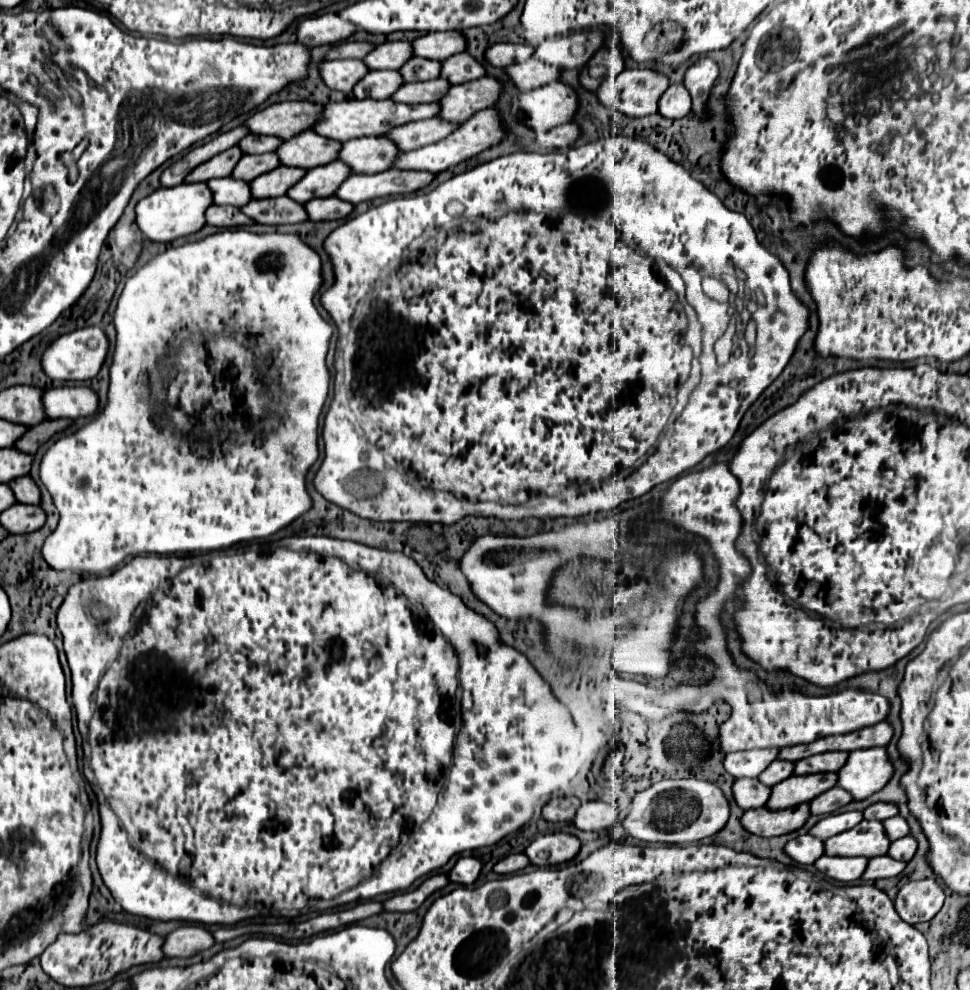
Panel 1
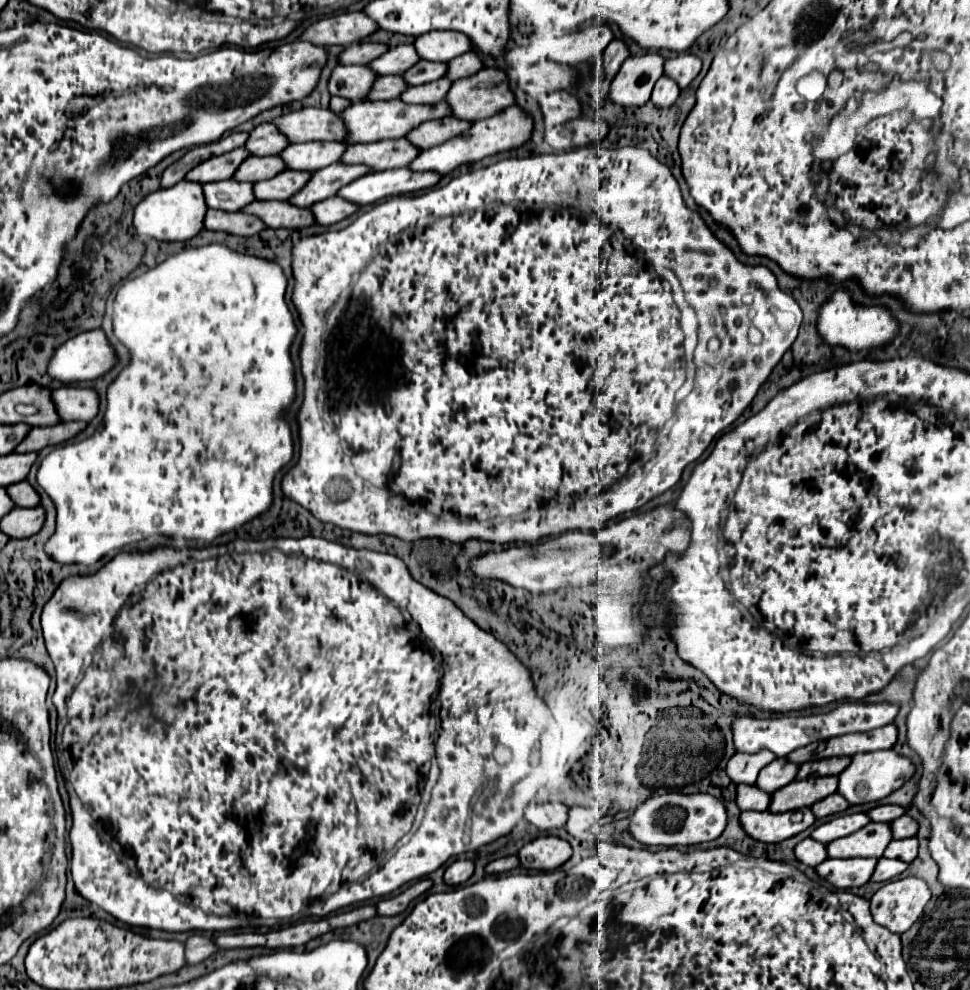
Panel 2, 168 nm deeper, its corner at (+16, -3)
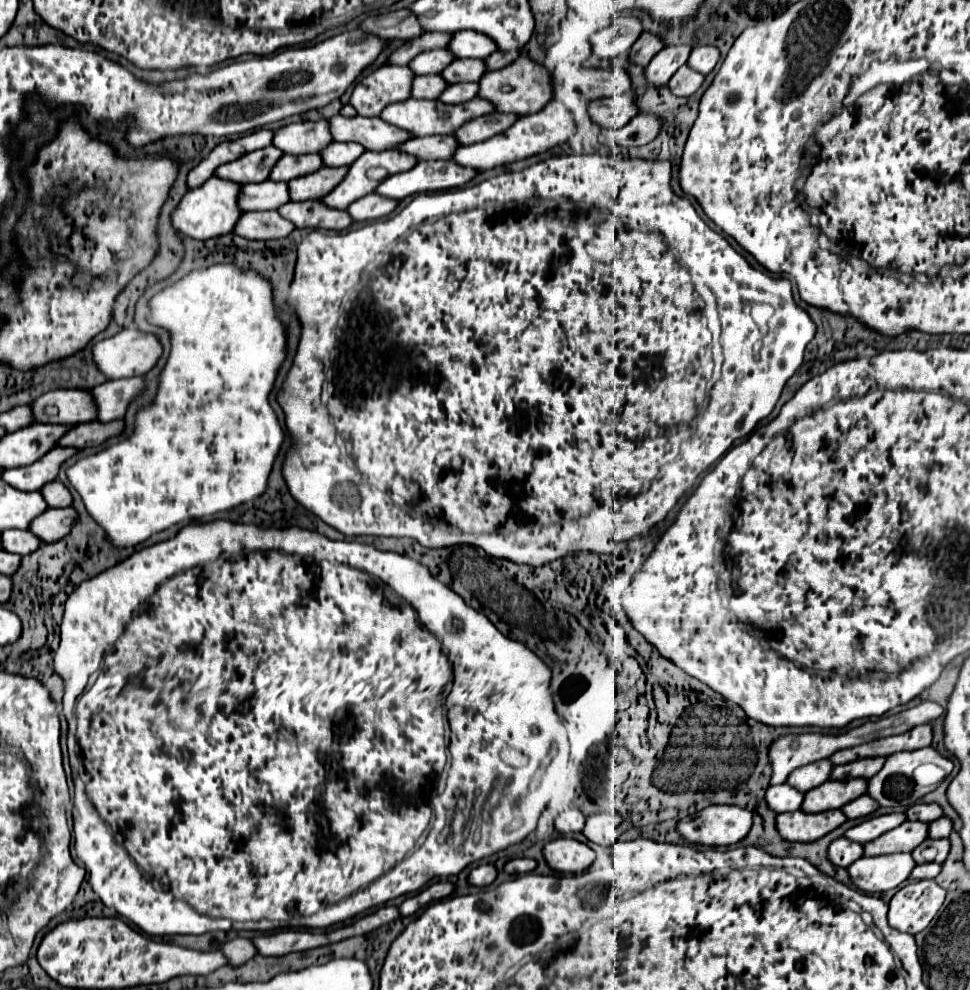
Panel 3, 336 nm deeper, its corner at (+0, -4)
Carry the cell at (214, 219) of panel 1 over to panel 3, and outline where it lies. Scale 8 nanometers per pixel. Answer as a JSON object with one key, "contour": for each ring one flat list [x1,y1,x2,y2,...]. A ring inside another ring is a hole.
{"contour":[[268,210,268,212,244,212,238,218,232,232,248,240,272,240,284,238,292,230,294,230,292,222,284,220,276,210]]}

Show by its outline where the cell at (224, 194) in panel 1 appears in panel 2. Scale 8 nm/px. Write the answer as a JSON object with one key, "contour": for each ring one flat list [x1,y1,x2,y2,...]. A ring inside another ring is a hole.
{"contour":[[216,181,204,185,206,205,210,209,220,211,242,211,248,203,256,201,252,183,240,183,240,181]]}

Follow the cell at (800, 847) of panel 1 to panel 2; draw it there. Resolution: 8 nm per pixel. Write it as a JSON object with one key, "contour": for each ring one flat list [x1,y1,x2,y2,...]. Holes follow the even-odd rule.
{"contour":[[808,837,808,839,804,839,804,841,800,841,800,843,796,845,794,853,796,853,796,857,798,857,798,861,800,861,800,863,810,865,810,867,820,865,820,863,822,863,822,859,826,859,826,857,828,857,826,845,824,845,824,843,820,843,820,841,814,841,814,839,810,839,810,837]]}

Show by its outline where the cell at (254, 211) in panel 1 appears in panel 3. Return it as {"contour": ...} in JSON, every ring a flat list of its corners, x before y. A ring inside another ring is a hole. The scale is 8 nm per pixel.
{"contour":[[320,200,308,202,288,202,278,208,280,216,290,220,296,228,324,228,324,230,344,230,350,226,350,216,344,210,334,210,324,206]]}

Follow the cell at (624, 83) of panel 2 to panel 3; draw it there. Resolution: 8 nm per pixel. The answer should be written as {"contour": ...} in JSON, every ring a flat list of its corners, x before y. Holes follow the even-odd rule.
{"contour":[[668,46,662,48,646,66,644,70,644,78,648,82,648,86,654,88,662,88,668,84,668,80,674,76,674,72,686,64,688,56,690,56,690,46]]}

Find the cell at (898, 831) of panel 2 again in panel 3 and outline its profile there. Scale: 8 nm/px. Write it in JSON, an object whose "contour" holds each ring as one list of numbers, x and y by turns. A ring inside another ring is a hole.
{"contour":[[944,816,928,824,928,836,930,838,948,838,950,830,952,830,952,822]]}

